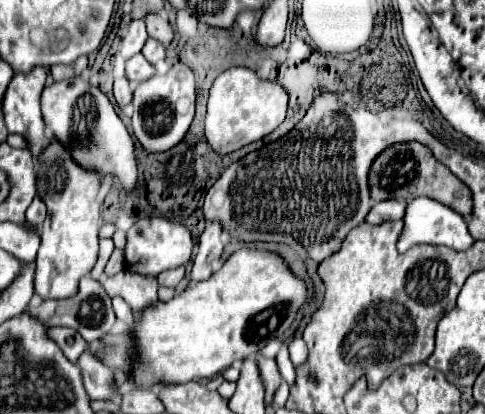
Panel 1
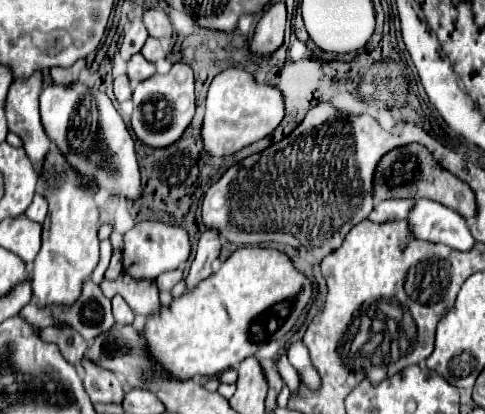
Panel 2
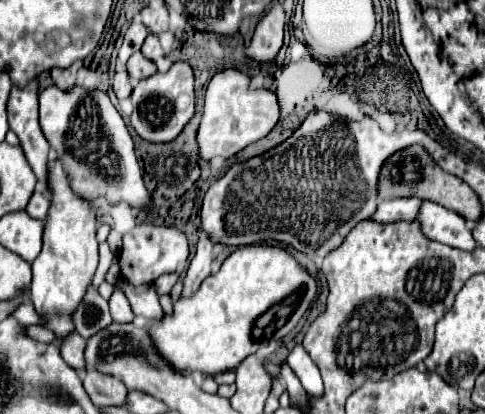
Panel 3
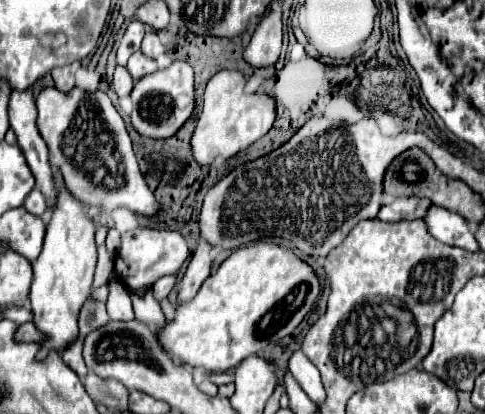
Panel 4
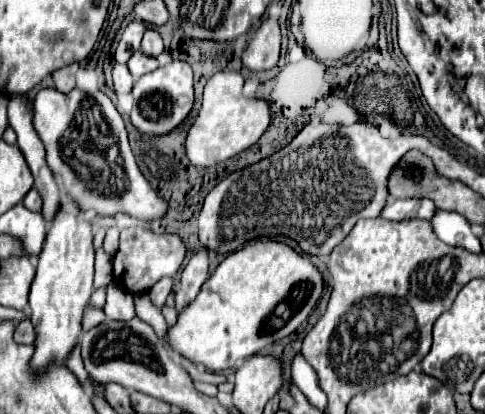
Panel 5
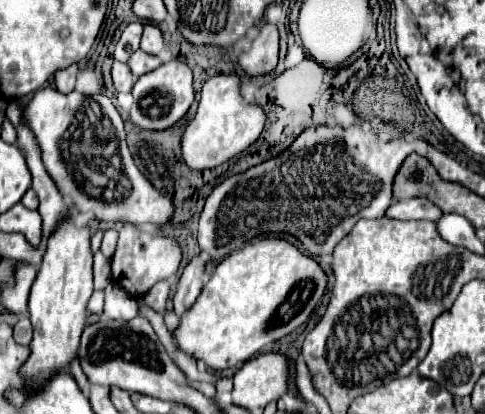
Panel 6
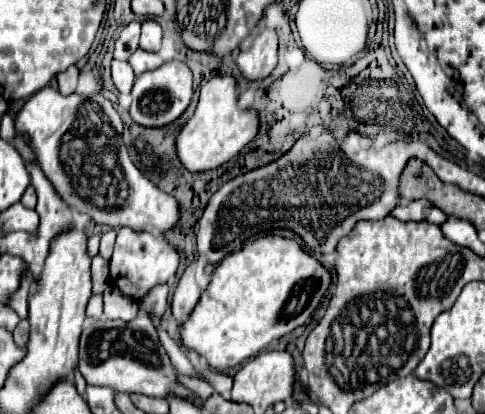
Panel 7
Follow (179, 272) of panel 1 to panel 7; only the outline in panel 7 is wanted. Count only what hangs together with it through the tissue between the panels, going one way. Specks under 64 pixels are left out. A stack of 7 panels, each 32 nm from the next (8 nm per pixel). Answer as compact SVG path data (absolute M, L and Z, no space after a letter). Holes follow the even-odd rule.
M158 284L140 300L140 312L144 314L154 314L154 316L164 316L168 308L168 284Z

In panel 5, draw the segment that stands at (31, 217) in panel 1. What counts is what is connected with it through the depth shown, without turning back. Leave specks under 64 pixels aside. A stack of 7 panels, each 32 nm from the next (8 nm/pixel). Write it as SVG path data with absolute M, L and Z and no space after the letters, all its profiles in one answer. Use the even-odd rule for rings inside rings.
M34 188L26 194L24 206L26 206L28 210L32 210L32 212L42 212L42 198L40 198L40 194L34 192Z

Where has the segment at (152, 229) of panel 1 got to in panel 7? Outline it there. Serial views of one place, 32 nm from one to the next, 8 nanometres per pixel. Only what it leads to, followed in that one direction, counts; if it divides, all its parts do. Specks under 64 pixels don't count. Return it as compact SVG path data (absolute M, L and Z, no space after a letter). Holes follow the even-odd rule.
M120 228L114 254L110 260L110 280L130 298L142 298L152 286L170 282L180 264L178 250L164 238L158 238L150 232L132 232L130 228Z

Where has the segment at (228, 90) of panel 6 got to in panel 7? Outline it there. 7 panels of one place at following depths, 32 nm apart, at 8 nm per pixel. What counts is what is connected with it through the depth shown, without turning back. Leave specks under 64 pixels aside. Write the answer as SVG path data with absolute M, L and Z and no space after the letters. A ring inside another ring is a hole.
M214 76L202 86L198 108L178 134L176 140L178 158L190 172L204 172L218 168L232 156L236 156L248 142L252 142L258 130L260 130L258 110L242 110L238 106L234 76Z

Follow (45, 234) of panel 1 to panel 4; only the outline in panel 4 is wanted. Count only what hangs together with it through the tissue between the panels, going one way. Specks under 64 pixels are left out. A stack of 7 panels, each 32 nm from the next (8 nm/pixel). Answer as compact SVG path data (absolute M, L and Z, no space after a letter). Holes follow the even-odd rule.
M54 170L54 180L58 186L58 196L54 206L50 208L44 248L32 264L34 280L30 288L30 302L34 312L34 324L48 334L48 340L38 352L38 358L44 358L52 348L62 352L78 336L78 312L92 292L92 278L98 258L94 242L96 228L94 220L86 214L88 208L66 190L60 170Z

